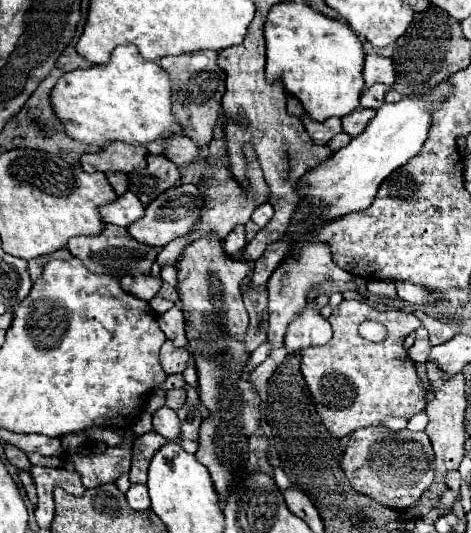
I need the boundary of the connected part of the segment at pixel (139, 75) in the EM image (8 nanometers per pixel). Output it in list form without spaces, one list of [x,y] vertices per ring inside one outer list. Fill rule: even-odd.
[[[124,44],[112,52],[108,64],[96,64],[86,70],[78,68],[78,70],[66,72],[52,88],[50,98],[52,98],[52,110],[56,118],[62,122],[64,132],[74,140],[80,140],[86,144],[98,144],[98,146],[104,146],[114,140],[122,140],[128,144],[146,144],[160,136],[174,134],[178,130],[176,118],[172,118],[170,86],[172,86],[172,80],[168,78],[168,74],[164,74],[164,70],[160,70],[156,62],[142,58],[142,54],[134,44]]]

